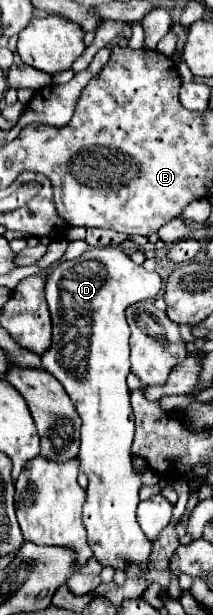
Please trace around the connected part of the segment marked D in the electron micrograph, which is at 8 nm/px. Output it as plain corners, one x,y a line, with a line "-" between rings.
99,246
89,248
77,260
63,262
55,268
45,280
47,304
53,320
53,340
45,354
41,354
41,366
53,374
69,398
73,400
77,414
83,420
81,426
81,448
79,462
81,470
89,478
87,502
83,506
83,522
87,528
87,538
93,550
93,556
101,566
111,566
123,570
125,578
141,580
147,566
153,544
141,532
135,510
139,504
139,488
143,484
157,484
162,477
150,469
143,476
137,476
131,468
131,444
135,436
135,418
129,404
129,388
125,378
129,374
129,326
125,322
125,308
147,298
155,298
161,290
161,278
155,272
147,272
143,266
137,266
119,246

